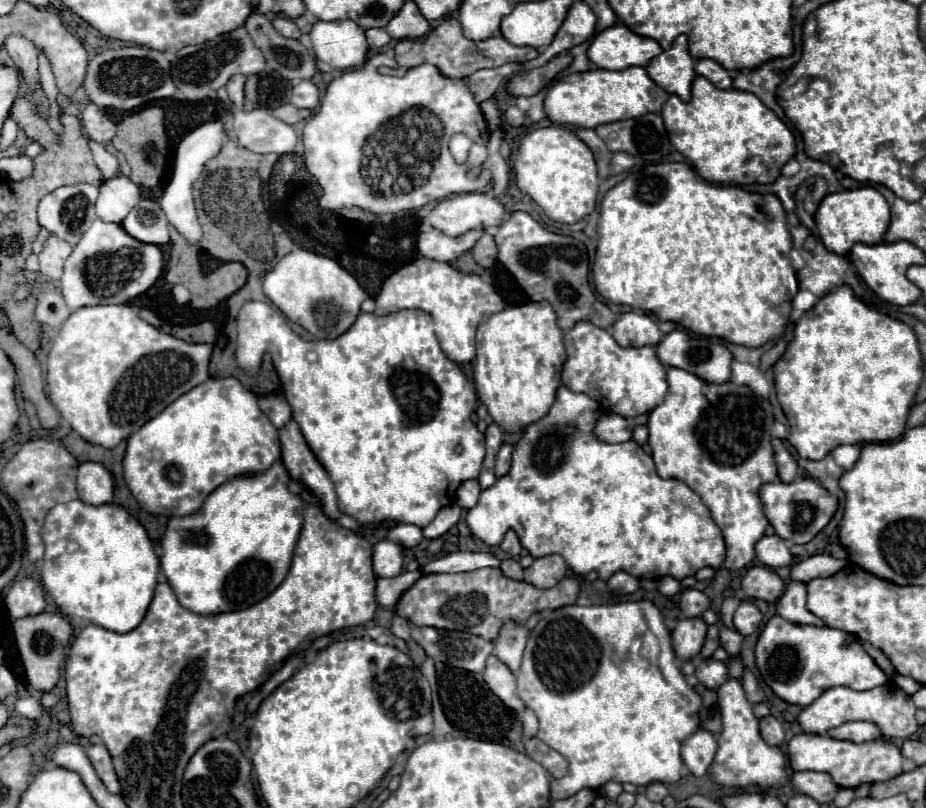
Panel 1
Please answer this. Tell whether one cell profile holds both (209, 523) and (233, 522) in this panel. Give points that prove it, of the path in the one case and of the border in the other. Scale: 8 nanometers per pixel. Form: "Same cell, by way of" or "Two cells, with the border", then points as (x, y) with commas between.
Same cell, by way of (221, 519)

